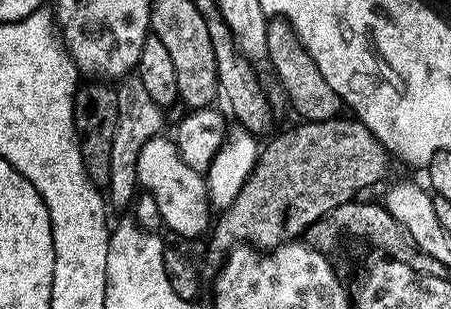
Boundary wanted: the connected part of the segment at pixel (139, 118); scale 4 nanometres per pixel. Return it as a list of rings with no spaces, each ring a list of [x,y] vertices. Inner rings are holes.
[[[129,76],[119,79],[116,86],[118,96],[118,124],[114,128],[114,144],[110,144],[110,168],[106,179],[107,197],[111,205],[128,206],[133,205],[138,194],[138,183],[136,180],[136,168],[138,166],[138,152],[146,144],[146,140],[157,137],[164,126],[165,111],[146,92],[139,76]]]

